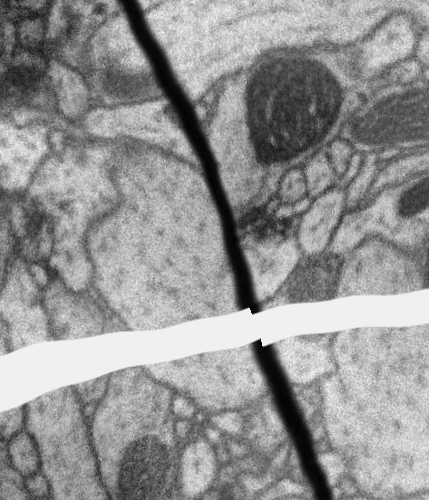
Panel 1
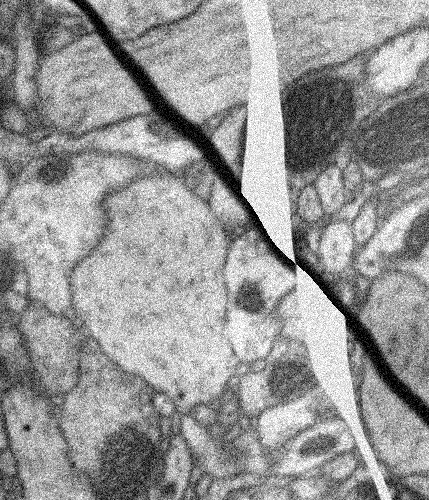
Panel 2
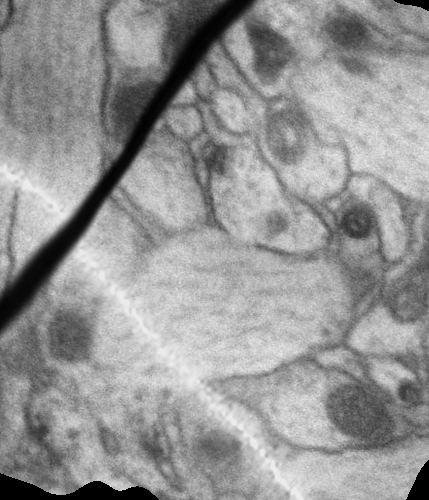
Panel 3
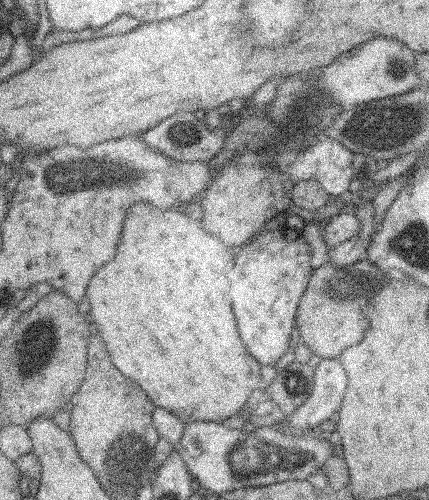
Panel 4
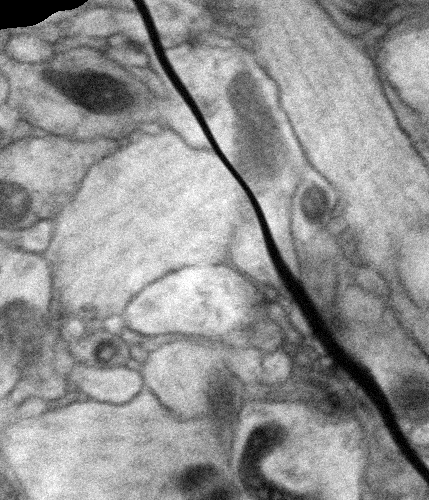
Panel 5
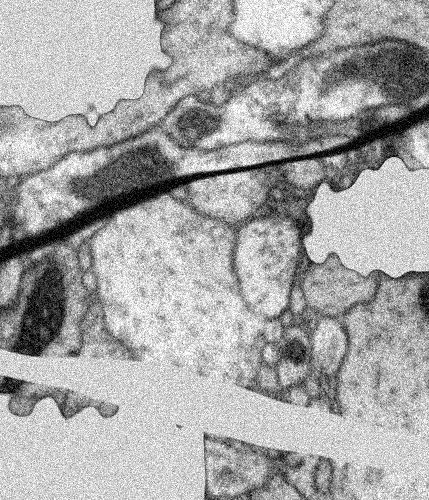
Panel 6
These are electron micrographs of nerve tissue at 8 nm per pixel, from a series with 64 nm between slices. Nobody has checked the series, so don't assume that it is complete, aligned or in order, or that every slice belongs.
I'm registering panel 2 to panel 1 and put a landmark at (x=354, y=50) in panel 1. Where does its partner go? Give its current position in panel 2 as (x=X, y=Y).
(x=383, y=48)

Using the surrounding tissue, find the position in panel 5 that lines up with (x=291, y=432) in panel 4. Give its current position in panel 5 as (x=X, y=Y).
(x=58, y=359)

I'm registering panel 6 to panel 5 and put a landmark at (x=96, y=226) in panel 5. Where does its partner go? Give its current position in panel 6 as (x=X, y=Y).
(x=171, y=327)

